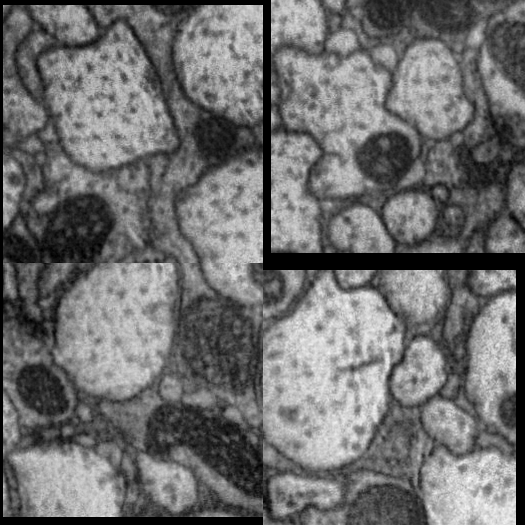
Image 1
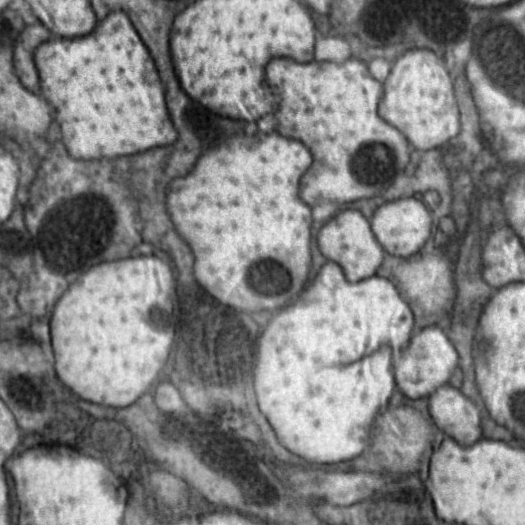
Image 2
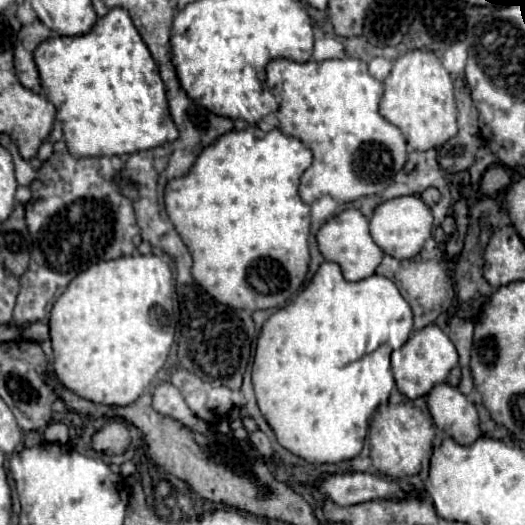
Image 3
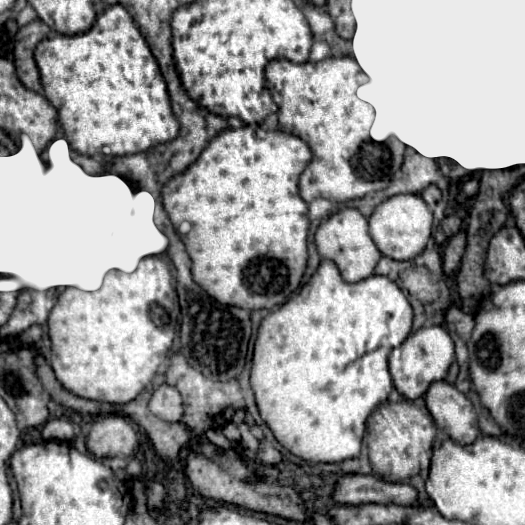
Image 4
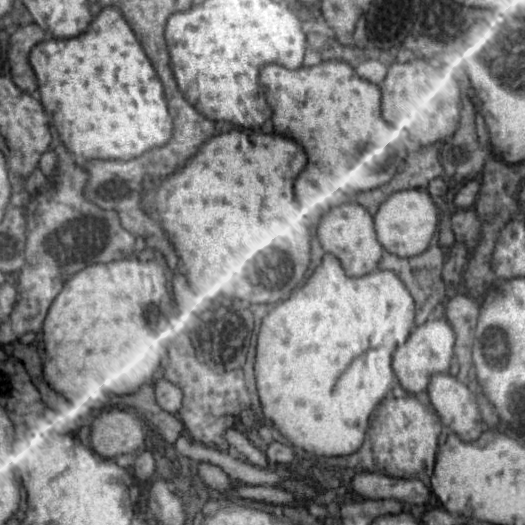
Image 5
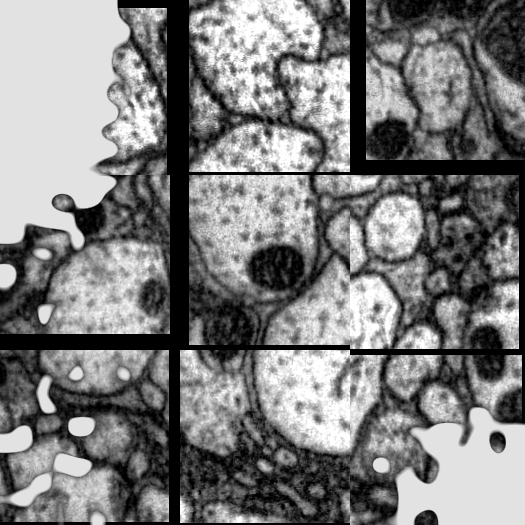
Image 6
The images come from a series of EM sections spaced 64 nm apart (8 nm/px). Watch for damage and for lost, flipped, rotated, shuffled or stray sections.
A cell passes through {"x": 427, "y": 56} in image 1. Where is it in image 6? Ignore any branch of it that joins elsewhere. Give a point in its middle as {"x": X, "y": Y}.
{"x": 439, "y": 80}

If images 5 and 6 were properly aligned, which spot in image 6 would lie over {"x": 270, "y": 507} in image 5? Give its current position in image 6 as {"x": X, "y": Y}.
{"x": 270, "y": 510}

